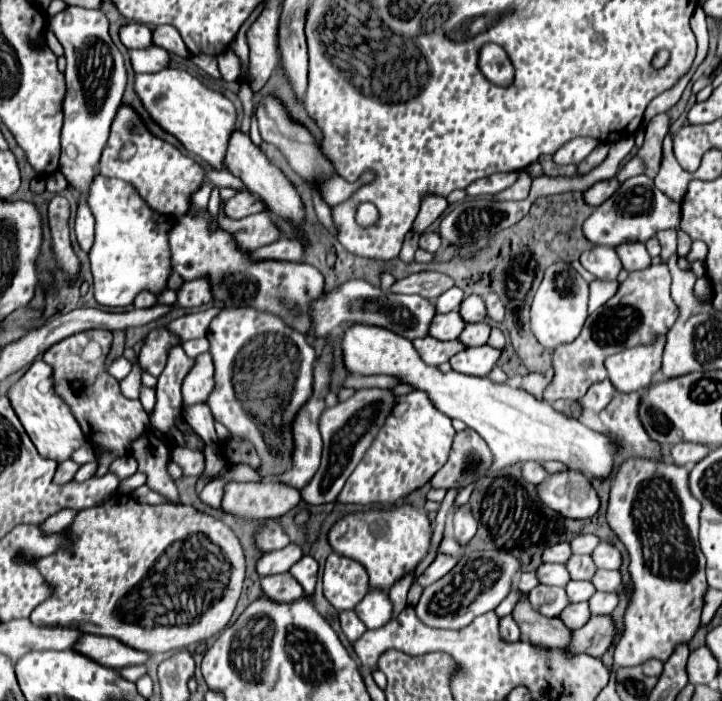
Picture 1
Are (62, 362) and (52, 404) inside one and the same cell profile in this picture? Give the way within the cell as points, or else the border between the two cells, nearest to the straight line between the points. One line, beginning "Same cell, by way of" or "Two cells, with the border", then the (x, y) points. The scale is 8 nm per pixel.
Two cells, with the border (42, 359), (52, 368), (55, 390), (71, 407), (73, 416), (79, 423), (86, 441)

